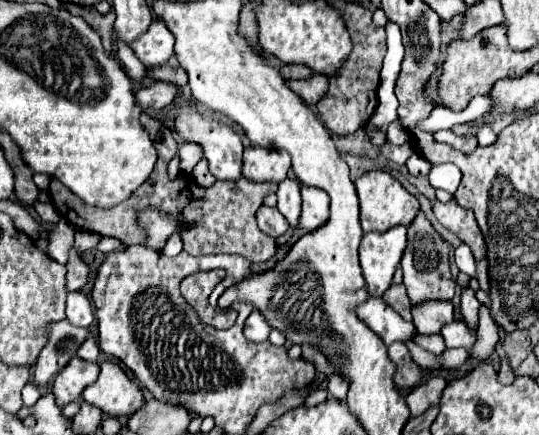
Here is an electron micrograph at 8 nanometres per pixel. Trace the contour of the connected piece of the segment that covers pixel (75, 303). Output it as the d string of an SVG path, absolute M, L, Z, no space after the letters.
M69 292L67 294L67 320L73 326L89 328L93 322L93 308L89 298L83 292Z

